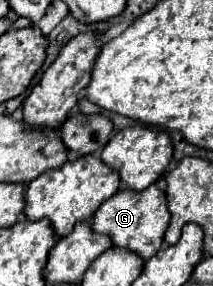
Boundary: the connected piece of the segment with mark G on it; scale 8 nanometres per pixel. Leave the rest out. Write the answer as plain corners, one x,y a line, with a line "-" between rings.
157,185
147,187
145,191
129,191
121,189
117,195
107,199
91,219
91,229
99,235
107,235
113,243
113,247
119,249
129,249
137,255
141,255
143,261
149,261
163,243
163,233
169,225
169,211
167,211
167,201
165,193
159,191

